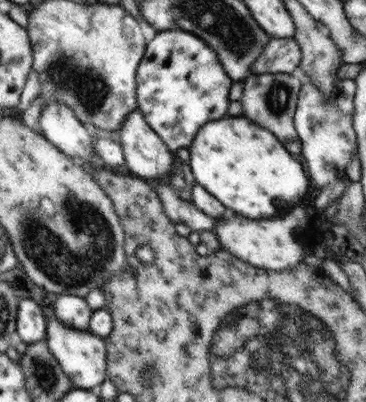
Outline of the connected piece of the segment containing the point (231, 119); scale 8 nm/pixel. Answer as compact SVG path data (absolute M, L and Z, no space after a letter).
M226 115L205 123L188 150L191 173L197 184L223 203L228 212L241 217L255 220L273 217L285 203L291 207L291 203L297 203L311 190L303 165L285 151L275 135L243 115Z

